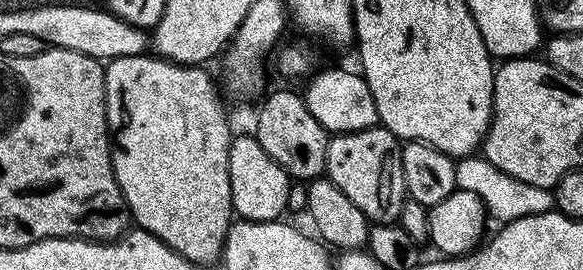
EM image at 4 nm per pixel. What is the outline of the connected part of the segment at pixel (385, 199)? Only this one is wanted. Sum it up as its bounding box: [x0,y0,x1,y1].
[325,126,408,225]

